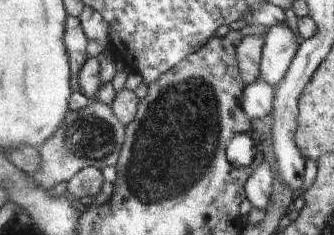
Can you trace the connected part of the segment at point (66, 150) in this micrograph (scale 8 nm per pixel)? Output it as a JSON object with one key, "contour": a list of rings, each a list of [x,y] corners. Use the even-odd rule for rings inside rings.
{"contour":[[[95,99],[91,105],[79,111],[67,111],[59,129],[38,149],[41,154],[41,171],[32,178],[35,187],[53,190],[55,185],[71,181],[83,167],[93,166],[102,170],[104,167],[115,167],[125,139],[125,125],[115,117],[111,105],[105,105]]]}

